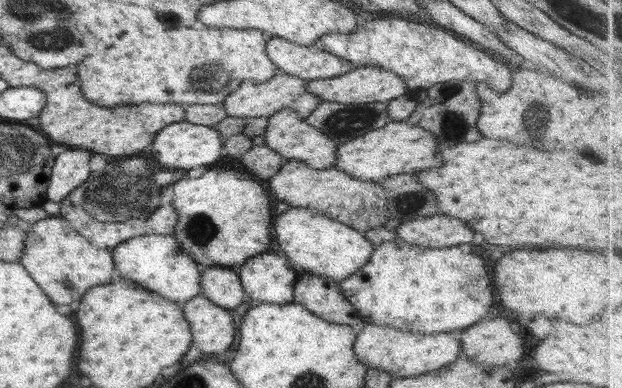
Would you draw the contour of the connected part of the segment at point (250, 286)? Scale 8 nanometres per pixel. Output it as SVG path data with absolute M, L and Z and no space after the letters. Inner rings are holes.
M262 253L249 258L243 265L237 268L242 287L254 304L292 303L294 300L294 284L300 275L288 264L288 259L278 253Z

